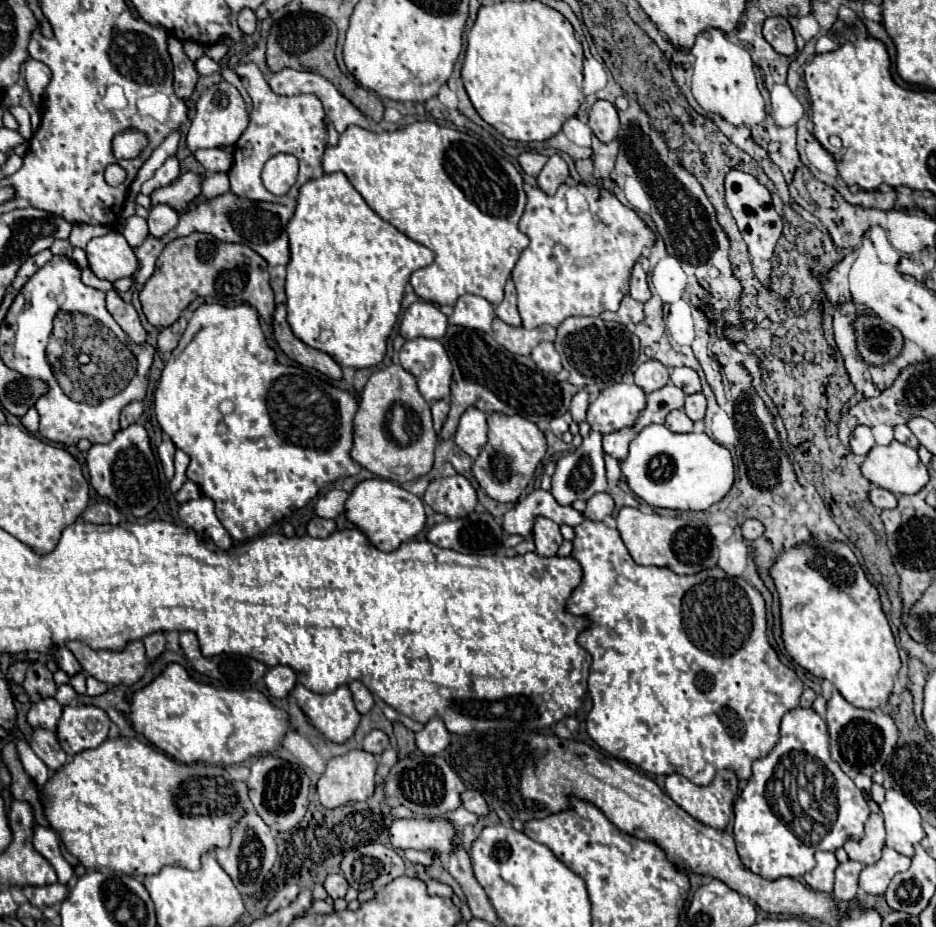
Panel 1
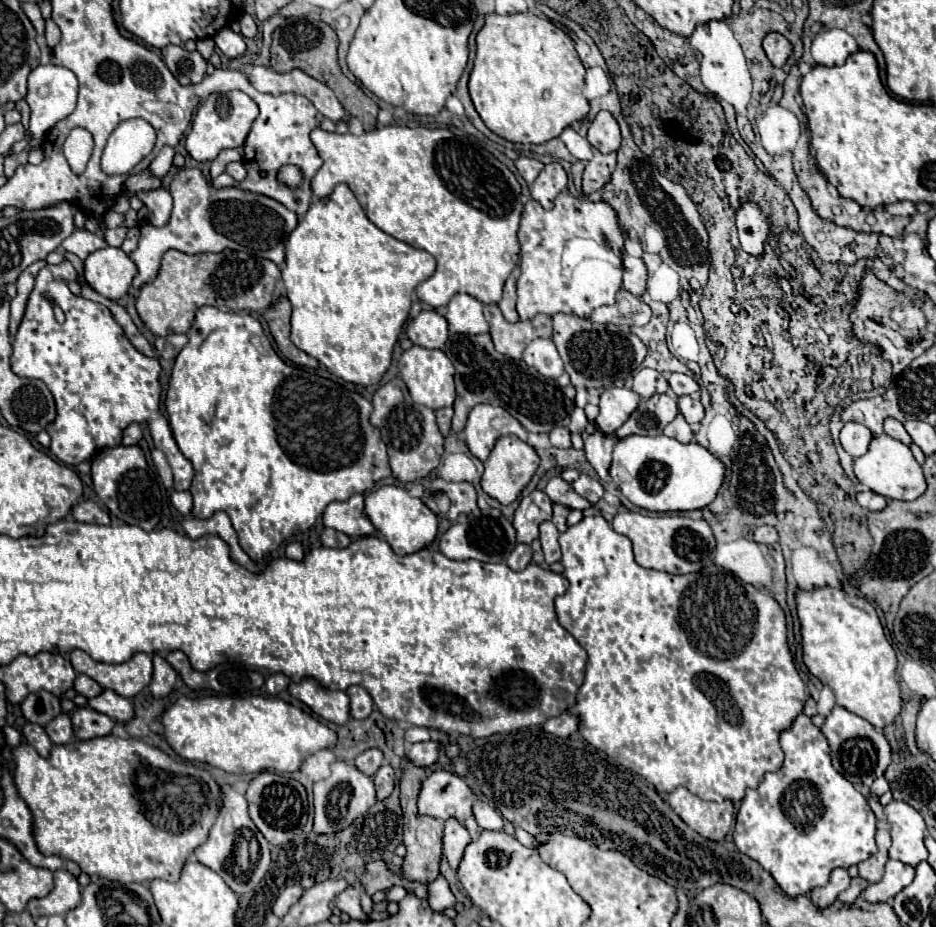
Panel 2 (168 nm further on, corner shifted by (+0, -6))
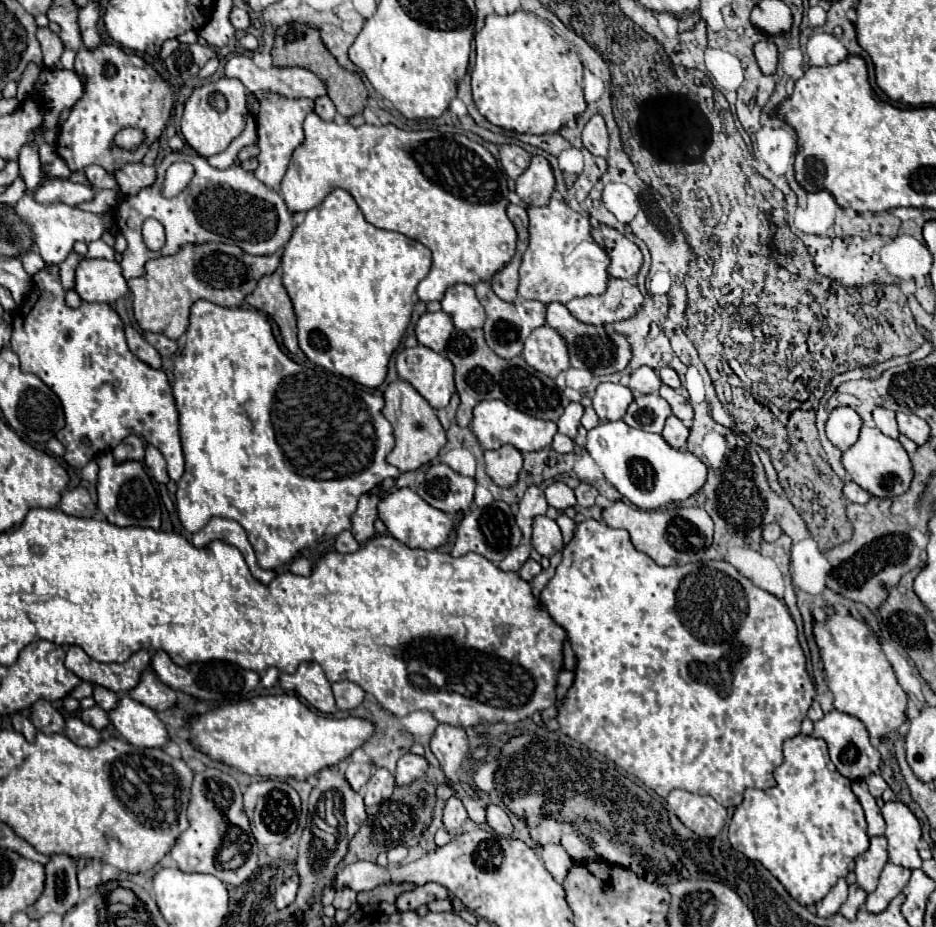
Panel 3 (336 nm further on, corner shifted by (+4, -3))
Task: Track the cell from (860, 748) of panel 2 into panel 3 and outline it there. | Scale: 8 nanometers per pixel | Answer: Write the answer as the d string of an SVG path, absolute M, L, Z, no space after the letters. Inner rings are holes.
M833 709L833 711L829 711L823 719L815 721L815 731L813 731L813 735L827 741L827 745L829 745L829 755L831 755L833 765L835 765L835 767L839 769L839 773L845 775L847 779L851 779L851 781L853 781L853 779L863 779L863 777L879 771L881 753L869 743L869 733L867 733L865 725L863 725L857 717Z

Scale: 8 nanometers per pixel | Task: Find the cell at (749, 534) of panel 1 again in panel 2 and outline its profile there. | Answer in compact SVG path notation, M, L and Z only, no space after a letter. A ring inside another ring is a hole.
M759 526L755 530L755 542L759 542L759 544L775 544L777 540L779 540L779 536L773 526Z

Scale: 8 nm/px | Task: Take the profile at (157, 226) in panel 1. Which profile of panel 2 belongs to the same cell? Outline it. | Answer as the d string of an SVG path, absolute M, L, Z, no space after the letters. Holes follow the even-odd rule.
M161 186L161 188L155 188L155 190L139 190L139 192L135 192L135 196L147 206L149 222L153 226L163 226L169 220L171 202L173 202L169 190L165 190Z

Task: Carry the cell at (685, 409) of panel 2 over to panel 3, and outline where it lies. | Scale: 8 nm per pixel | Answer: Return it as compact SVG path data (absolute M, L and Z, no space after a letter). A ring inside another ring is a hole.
M661 385L661 397L671 405L673 409L673 415L677 415L687 427L691 427L691 421L693 421L693 407L689 405L689 401L675 389L667 387L667 385Z

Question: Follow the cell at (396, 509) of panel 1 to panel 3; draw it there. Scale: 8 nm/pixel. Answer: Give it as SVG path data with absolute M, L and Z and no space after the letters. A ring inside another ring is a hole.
M407 487L405 489L393 489L391 493L385 493L379 499L377 511L379 511L379 519L385 523L387 531L397 541L401 541L403 545L407 545L411 549L437 549L437 547L441 547L447 541L451 527L453 527L453 521L447 513L431 507L415 491L411 491Z

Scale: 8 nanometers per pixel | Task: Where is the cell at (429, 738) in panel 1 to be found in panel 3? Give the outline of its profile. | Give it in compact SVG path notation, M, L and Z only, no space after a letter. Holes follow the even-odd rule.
M407 753L397 761L397 773L395 773L395 783L397 785L409 785L417 777L421 777L427 771L427 759L415 753Z

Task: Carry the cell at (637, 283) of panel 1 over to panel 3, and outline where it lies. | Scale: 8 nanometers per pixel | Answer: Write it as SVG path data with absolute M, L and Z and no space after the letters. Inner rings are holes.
M597 227L593 229L593 239L607 251L611 257L609 265L609 275L617 279L633 279L641 265L643 265L643 255L635 243L625 239L619 231L613 227Z

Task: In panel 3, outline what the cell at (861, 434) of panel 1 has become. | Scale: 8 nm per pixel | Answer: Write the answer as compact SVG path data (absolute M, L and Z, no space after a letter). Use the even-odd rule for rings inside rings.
M839 407L829 415L825 431L827 431L829 441L837 449L847 451L857 441L861 425L863 425L863 421L851 407Z

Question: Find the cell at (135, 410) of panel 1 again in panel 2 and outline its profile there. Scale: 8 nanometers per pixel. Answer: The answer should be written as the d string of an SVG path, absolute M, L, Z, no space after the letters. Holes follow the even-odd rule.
M131 424L131 428L127 428L123 432L123 444L125 446L135 446L141 442L141 438L143 438L143 434L141 434L141 428L137 424Z

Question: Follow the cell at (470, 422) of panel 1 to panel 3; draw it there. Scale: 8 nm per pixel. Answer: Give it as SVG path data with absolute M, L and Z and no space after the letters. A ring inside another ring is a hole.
M481 401L479 405L475 405L473 421L471 421L469 427L471 427L473 435L477 437L477 441L481 443L483 449L499 449L501 445L511 443L521 453L539 451L543 447L549 447L553 435L557 433L555 423L541 421L541 419L535 419L531 415L525 415L525 413L521 413L517 409L507 407L503 401Z

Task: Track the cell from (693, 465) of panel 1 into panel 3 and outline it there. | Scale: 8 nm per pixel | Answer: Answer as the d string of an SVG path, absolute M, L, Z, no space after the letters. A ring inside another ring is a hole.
M609 421L609 423L601 423L599 427L591 429L587 433L585 449L593 457L593 461L599 465L605 479L609 483L613 483L613 487L623 497L627 497L633 505L637 505L641 509L657 509L657 507L663 507L663 505L669 505L675 501L685 501L691 495L695 495L707 481L707 465L697 455L693 455L689 451L679 451L679 449L671 447L663 439L663 435L633 429L625 421Z

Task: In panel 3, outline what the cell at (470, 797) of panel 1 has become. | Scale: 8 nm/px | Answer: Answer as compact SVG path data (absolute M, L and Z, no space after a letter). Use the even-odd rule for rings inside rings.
M487 805L485 811L487 811L487 825L493 829L495 835L499 835L499 837L511 835L513 827L511 827L511 821L509 821L509 815L505 813L505 809L501 809L497 805Z

